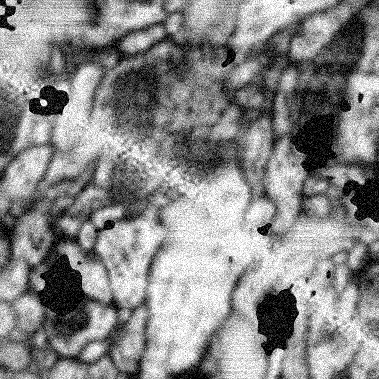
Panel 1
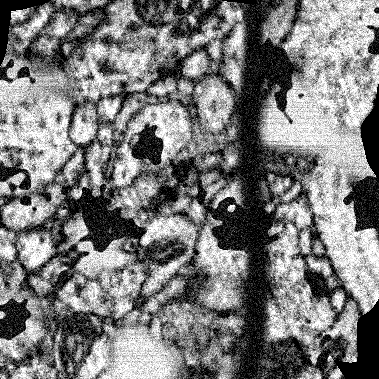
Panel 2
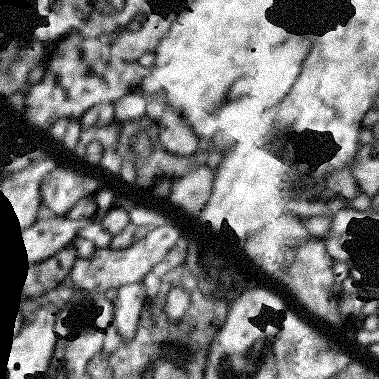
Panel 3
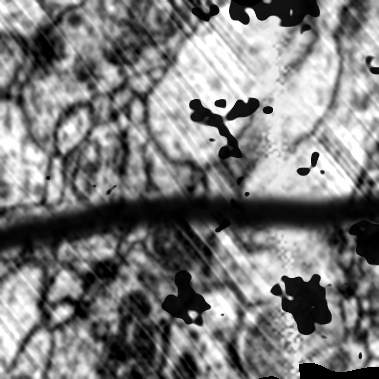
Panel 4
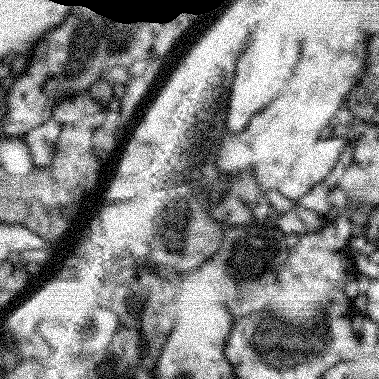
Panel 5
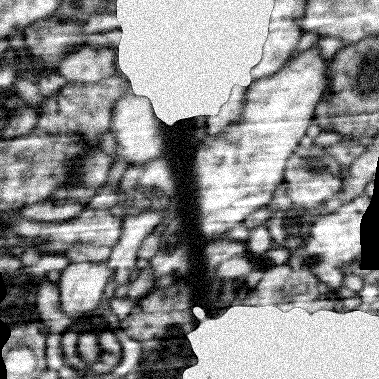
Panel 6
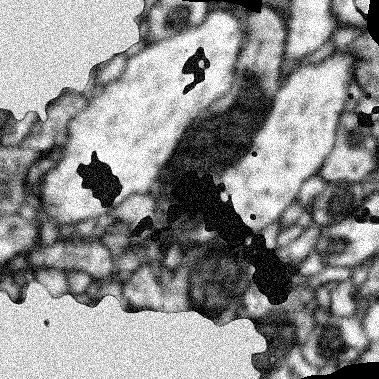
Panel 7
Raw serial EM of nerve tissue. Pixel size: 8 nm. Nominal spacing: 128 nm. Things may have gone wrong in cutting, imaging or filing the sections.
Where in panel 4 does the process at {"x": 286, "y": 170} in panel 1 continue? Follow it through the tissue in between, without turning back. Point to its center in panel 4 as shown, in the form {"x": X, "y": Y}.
{"x": 243, "y": 253}

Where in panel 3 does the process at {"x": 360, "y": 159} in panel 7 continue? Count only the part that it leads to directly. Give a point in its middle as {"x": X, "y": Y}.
{"x": 373, "y": 166}

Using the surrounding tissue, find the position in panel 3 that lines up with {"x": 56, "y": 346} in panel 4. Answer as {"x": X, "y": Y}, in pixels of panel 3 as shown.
{"x": 85, "y": 362}

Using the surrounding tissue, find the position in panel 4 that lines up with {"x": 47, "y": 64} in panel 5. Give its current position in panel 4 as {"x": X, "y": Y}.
{"x": 51, "y": 61}

